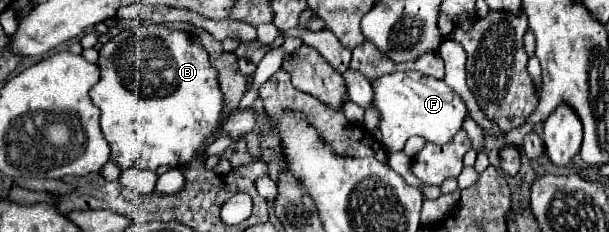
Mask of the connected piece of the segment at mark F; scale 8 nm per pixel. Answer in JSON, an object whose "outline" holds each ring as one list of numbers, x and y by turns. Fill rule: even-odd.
{"outline":[[407,71,407,73,391,73,375,79,371,83,373,87,373,105,381,111,381,133,383,133,383,147,387,153,403,151,403,145,409,137,419,135,431,143,449,143,457,131,461,129,467,107,461,101,461,97,451,91,451,87,445,85,445,81,431,79,427,75,419,75,419,71]]}

